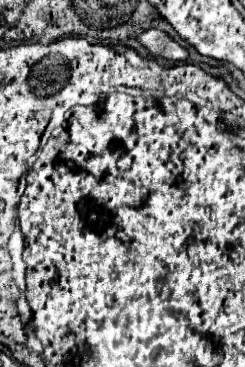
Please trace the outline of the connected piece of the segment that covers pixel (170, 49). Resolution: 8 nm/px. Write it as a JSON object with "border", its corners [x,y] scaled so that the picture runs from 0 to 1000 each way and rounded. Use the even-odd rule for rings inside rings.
{"border":[[[588,82],[563,98],[563,109],[604,131],[604,142],[620,153],[661,153],[661,158],[718,163],[718,169],[751,169],[767,158],[767,136],[751,125],[735,125],[727,114],[710,114],[661,82]]]}

